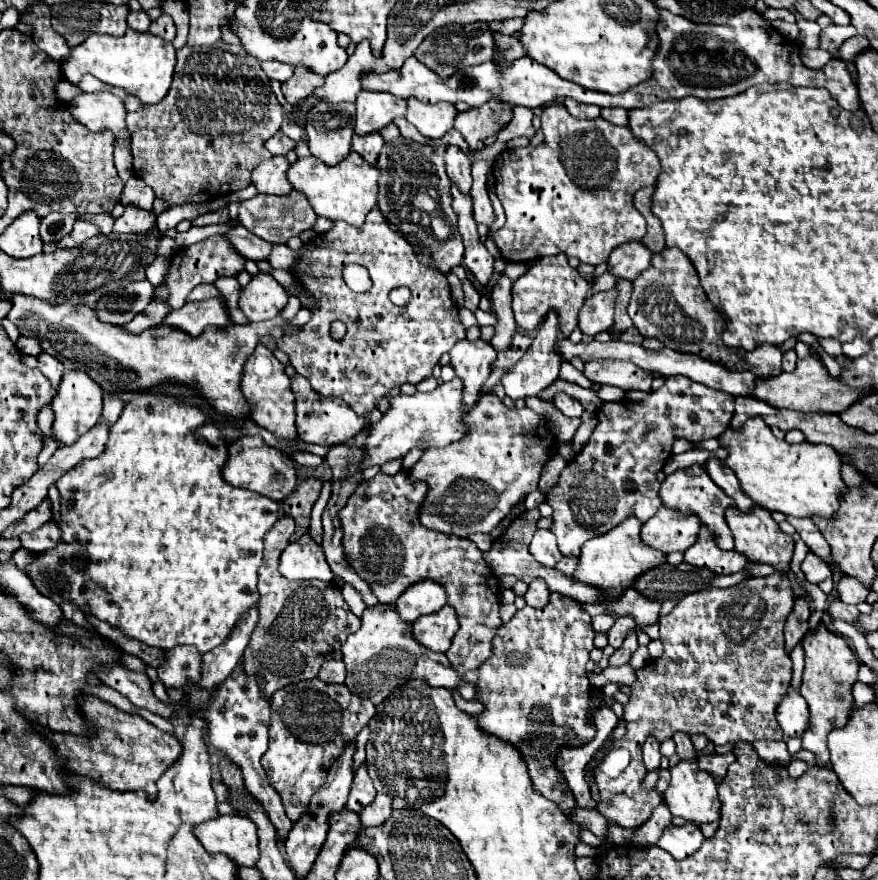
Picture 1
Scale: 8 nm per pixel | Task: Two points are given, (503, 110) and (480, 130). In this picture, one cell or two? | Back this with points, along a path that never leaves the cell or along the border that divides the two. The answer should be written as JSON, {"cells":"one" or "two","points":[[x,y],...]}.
{"cells":"one","points":[[490,119]]}

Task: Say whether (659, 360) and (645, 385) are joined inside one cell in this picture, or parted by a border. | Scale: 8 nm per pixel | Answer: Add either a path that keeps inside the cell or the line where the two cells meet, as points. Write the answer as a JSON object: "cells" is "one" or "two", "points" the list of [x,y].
{"cells":"two","points":[[585,362],[605,359],[612,359],[617,361],[632,361],[633,363],[635,363],[636,366],[642,367],[644,370],[652,372]]}

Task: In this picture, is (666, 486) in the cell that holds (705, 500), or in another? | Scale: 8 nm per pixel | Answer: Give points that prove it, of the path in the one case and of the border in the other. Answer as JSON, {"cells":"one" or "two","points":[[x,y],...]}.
{"cells":"one","points":[[700,504],[685,494],[673,494]]}

